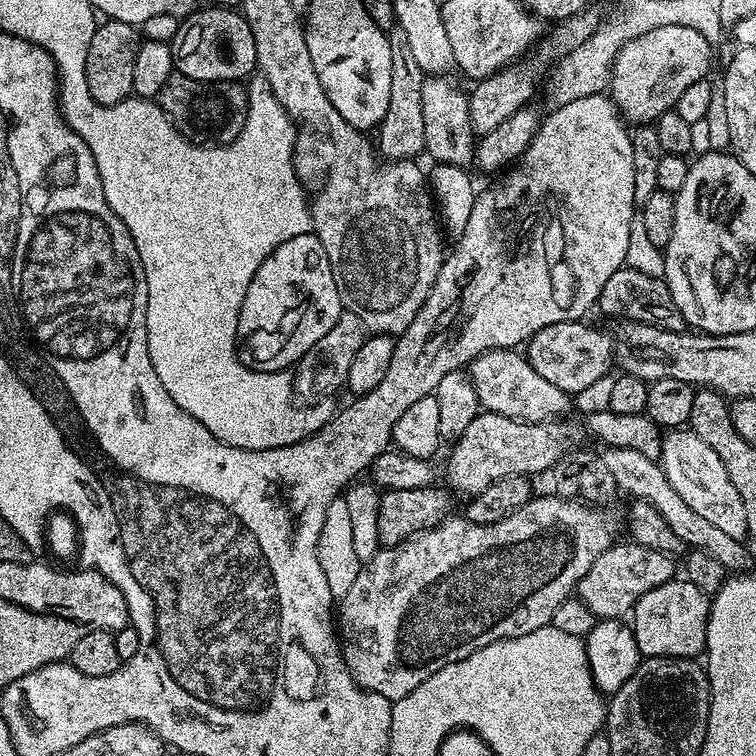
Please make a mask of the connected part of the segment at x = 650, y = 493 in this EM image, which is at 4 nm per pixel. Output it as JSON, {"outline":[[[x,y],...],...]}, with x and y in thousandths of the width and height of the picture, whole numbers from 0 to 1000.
{"outline":[[[800,591],[796,598],[803,620],[812,630],[812,638],[821,652],[832,651],[833,657],[853,661],[876,683],[881,696],[892,701],[892,706],[901,713],[911,726],[931,726],[955,746],[962,754],[984,754],[989,746],[989,730],[984,714],[966,712],[954,698],[946,697],[935,685],[929,685],[914,672],[907,669],[907,663],[892,649],[892,643],[881,632],[877,619],[872,612],[854,601],[844,601],[844,595],[832,593]]]}

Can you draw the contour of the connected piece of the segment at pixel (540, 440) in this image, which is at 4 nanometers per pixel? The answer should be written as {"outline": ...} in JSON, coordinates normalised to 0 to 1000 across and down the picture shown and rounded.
{"outline":[[[636,544],[597,589],[591,644],[604,652],[615,651],[615,657],[623,659],[643,648],[643,643],[653,643],[653,638],[664,632],[700,631],[704,624],[724,626],[738,607],[750,602],[758,591],[757,582],[767,577],[759,562],[746,558],[737,553],[702,561],[694,556],[669,553],[664,548]]]}

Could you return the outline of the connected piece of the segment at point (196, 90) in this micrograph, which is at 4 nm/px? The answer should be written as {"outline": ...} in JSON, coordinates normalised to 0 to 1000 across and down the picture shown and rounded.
{"outline":[[[229,94],[214,114],[209,128],[212,144],[222,152],[222,160],[239,177],[258,189],[290,193],[303,190],[320,172],[328,149],[328,119],[321,110],[311,106],[272,108],[246,103]]]}

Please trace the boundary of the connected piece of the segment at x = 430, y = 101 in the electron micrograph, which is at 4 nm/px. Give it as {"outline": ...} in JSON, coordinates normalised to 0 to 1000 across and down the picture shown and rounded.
{"outline":[[[571,98],[558,114],[558,163],[563,167],[561,194],[579,217],[619,220],[630,205],[632,180],[624,171],[620,123],[608,118],[593,98]]]}

